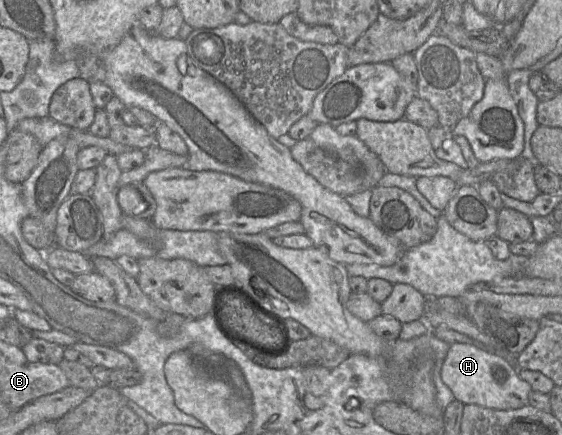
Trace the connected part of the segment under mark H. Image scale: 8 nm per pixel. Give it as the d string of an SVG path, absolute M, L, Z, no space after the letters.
M450 344L441 367L442 381L452 391L455 400L464 405L475 404L495 410L514 410L529 404L531 385L518 376L518 369L505 356L480 345Z

